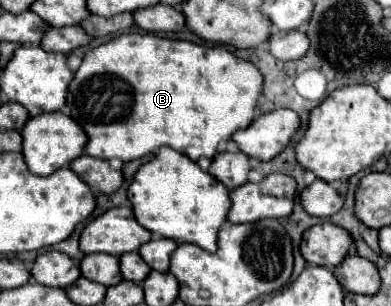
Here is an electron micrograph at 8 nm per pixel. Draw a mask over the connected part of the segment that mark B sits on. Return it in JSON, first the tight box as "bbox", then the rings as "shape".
{"bbox":[66,33,262,161],"shape":[[[126,33],[120,35],[108,43],[102,43],[94,49],[90,49],[84,59],[80,69],[74,73],[74,79],[68,87],[68,97],[66,97],[66,105],[70,107],[70,117],[84,129],[84,133],[88,135],[88,143],[84,147],[86,155],[90,157],[98,157],[98,159],[122,159],[122,161],[132,161],[138,157],[144,157],[148,153],[158,151],[160,147],[168,145],[172,149],[176,149],[178,153],[184,153],[186,157],[190,157],[192,161],[198,161],[200,157],[208,157],[212,159],[218,151],[218,143],[220,141],[228,141],[232,137],[234,131],[244,129],[244,125],[250,125],[254,119],[254,107],[258,103],[258,97],[262,93],[262,75],[260,71],[244,59],[238,59],[236,55],[232,55],[230,51],[226,51],[224,47],[204,47],[204,45],[196,45],[190,41],[176,41],[176,39],[164,39],[152,33]]]}

